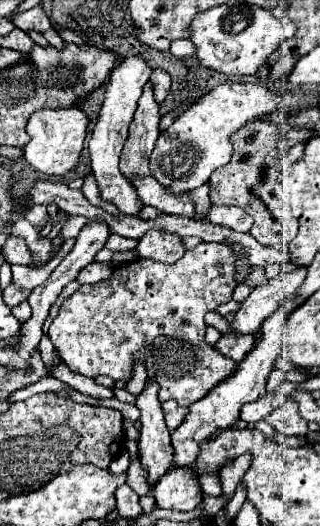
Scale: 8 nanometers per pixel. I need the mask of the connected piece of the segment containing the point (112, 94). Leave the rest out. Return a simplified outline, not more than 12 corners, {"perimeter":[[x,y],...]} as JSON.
{"perimeter":[[141,55],[111,73],[89,141],[103,201],[123,215],[143,203],[119,171],[137,99],[151,77]]}

